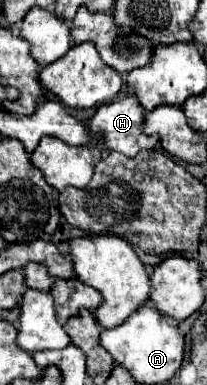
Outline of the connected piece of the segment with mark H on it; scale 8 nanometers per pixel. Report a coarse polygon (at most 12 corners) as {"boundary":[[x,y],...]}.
{"boundary":[[133,93],[101,105],[89,127],[111,151],[153,149],[145,109]]}

